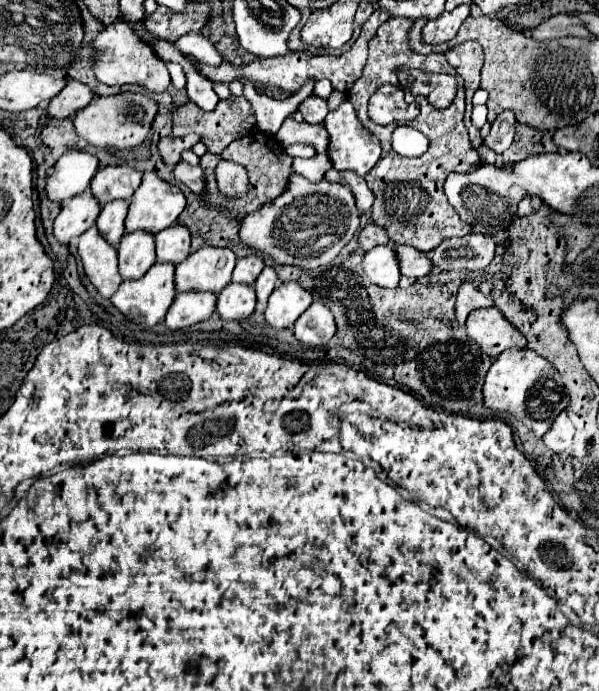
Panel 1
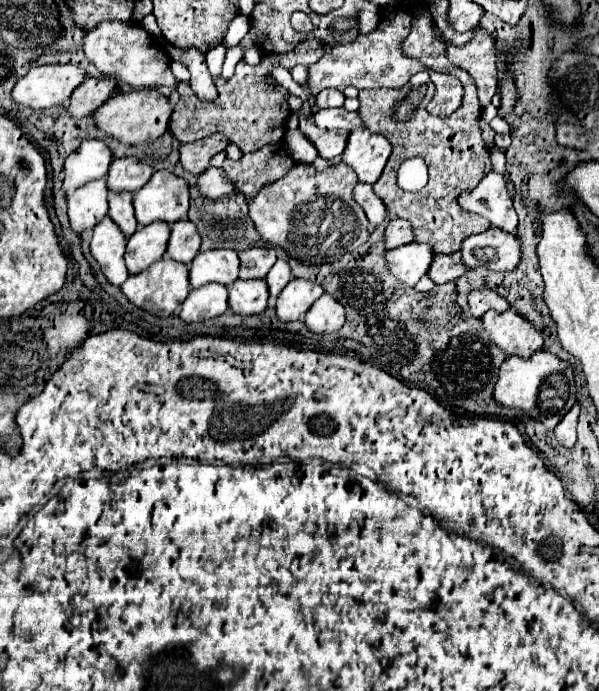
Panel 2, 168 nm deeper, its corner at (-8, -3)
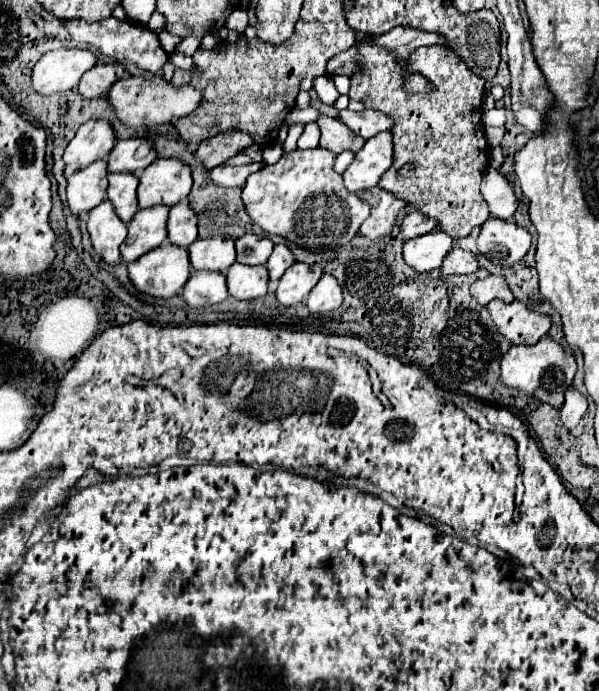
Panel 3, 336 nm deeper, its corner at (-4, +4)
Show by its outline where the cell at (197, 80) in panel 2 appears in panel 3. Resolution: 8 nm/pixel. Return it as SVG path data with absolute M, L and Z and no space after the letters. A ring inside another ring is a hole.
M174 53L174 55L170 57L170 61L172 61L176 67L180 67L180 69L186 69L188 73L196 73L196 65L194 65L194 59L192 59L192 57L188 57L188 55L180 55L180 53Z

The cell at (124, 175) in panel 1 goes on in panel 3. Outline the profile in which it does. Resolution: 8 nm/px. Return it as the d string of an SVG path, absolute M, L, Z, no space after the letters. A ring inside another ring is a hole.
M124 139L116 141L114 149L108 155L108 171L110 173L142 173L152 161L156 161L156 153L152 143L146 139Z

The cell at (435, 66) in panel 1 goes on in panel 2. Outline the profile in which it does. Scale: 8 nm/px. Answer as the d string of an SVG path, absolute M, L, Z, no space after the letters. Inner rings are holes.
M428 6L418 8L414 12L410 34L404 40L404 52L414 58L414 49L423 48L423 64L426 68L430 68L434 72L452 74L462 82L464 98L462 98L462 104L458 108L458 114L452 114L446 118L428 114L426 105L434 94L433 84L428 84L426 95L417 105L416 114L410 120L398 122L392 118L392 108L402 98L400 92L396 92L396 90L392 90L392 92L362 90L358 94L360 116L366 124L366 128L370 128L376 134L384 134L392 144L392 156L384 168L384 174L374 184L374 192L382 198L382 202L386 204L390 214L406 218L412 222L416 242L426 242L434 248L434 252L440 252L440 254L454 254L460 250L460 244L464 238L468 238L472 234L480 234L490 226L490 220L486 220L478 214L472 214L472 212L460 208L460 204L458 204L460 192L476 188L476 184L492 170L490 150L486 148L486 144L480 138L478 120L480 120L482 108L480 108L480 102L476 96L474 80L470 78L470 74L466 70L454 66L448 60L446 44L434 36L434 22ZM412 156L424 158L428 172L430 172L430 180L428 180L426 188L410 194L410 192L404 192L396 186L396 172L398 172L400 164Z

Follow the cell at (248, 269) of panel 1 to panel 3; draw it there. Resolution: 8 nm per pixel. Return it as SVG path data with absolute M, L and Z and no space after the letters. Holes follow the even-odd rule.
M244 235L236 239L236 261L242 265L264 265L274 249L268 237Z

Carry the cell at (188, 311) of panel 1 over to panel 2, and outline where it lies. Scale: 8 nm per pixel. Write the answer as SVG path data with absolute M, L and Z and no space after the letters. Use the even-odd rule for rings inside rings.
M208 284L204 288L190 290L188 298L182 304L180 318L190 322L202 322L216 318L228 310L228 290L220 284Z

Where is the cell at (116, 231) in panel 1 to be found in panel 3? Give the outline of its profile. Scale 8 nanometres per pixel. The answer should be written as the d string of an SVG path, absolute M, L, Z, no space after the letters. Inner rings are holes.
M110 173L108 175L108 201L114 205L116 215L128 223L132 221L134 213L138 211L136 205L136 187L138 179L132 173Z

